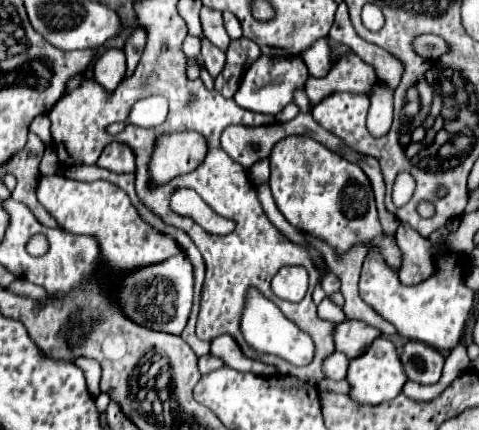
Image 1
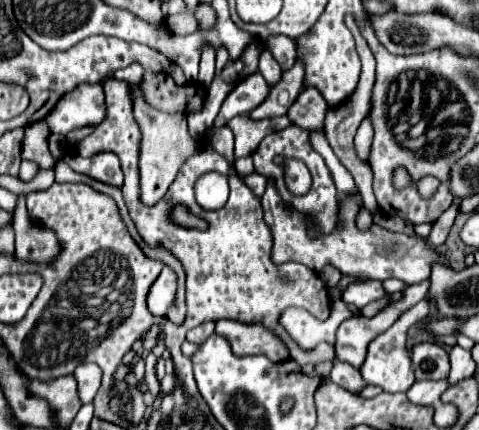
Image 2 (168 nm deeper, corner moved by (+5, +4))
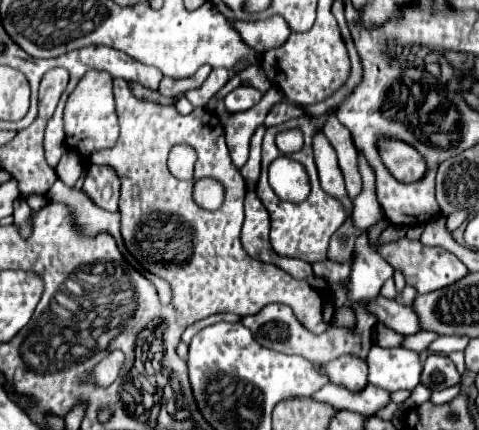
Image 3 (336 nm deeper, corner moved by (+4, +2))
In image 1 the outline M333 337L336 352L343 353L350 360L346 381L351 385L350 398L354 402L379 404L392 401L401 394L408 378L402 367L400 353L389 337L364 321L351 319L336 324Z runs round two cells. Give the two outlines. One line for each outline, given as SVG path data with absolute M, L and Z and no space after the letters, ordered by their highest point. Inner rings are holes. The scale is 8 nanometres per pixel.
M346 320L334 327L334 347L336 352L341 352L347 359L353 360L363 355L373 340L382 336L381 331L364 321Z
M382 335L373 340L373 344L369 346L367 352L350 360L346 381L351 385L350 398L353 398L354 402L379 404L392 401L397 395L400 395L408 378L402 367L400 353L390 338Z

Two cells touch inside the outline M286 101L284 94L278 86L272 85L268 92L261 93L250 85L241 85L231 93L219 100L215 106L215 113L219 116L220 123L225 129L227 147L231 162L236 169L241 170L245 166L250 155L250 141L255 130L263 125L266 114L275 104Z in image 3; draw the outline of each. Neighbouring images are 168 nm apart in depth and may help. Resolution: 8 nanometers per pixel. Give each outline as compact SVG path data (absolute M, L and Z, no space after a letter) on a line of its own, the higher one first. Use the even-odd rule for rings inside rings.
M241 85L224 98L226 110L231 113L239 113L252 109L254 105L261 101L263 94L258 89L250 87L250 85Z
M272 85L268 92L263 94L261 101L245 112L229 112L226 110L224 100L216 103L214 111L225 129L229 155L236 169L241 170L248 161L252 135L258 127L263 125L266 114L275 104L284 101L286 99L281 89Z

